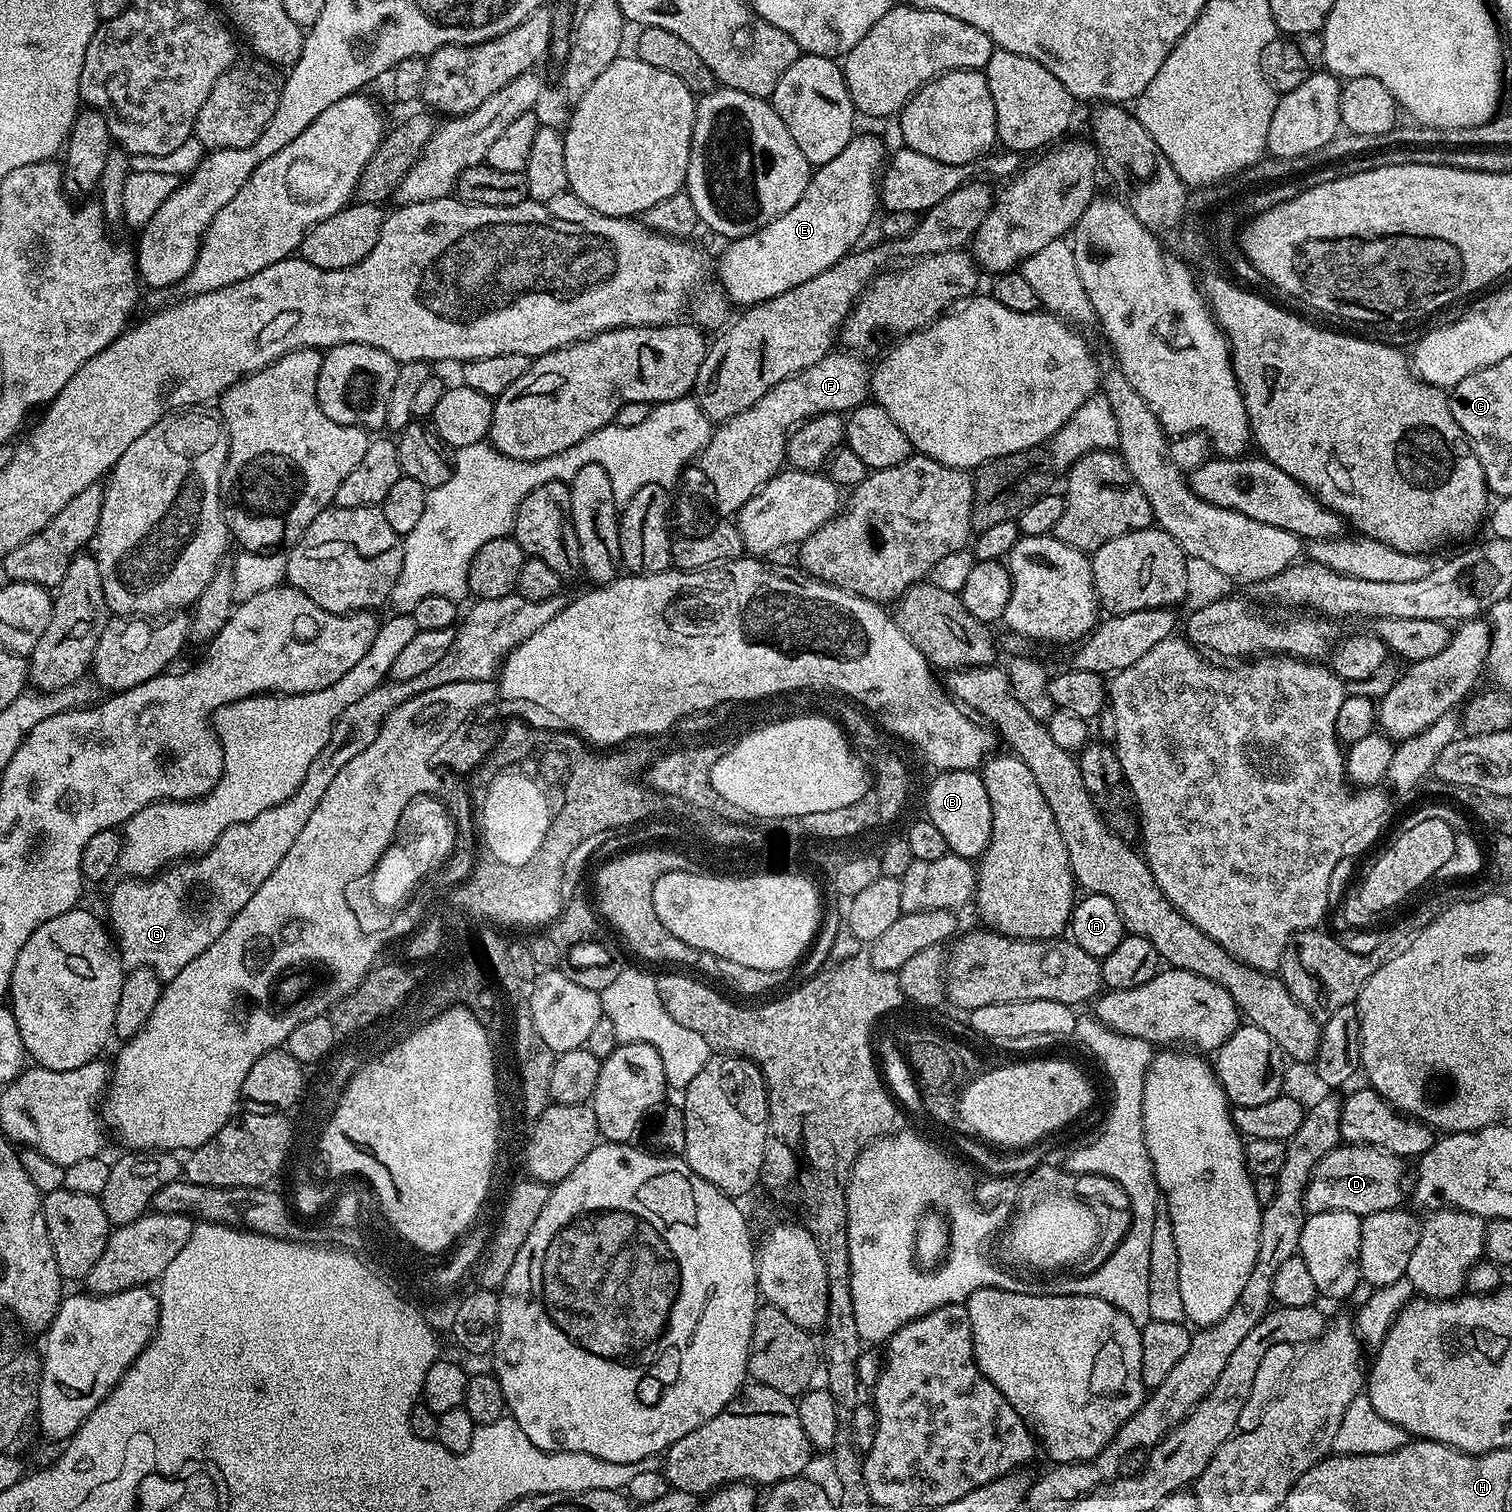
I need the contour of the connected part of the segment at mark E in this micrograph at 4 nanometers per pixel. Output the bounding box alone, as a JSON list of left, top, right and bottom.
[719,132,886,305]

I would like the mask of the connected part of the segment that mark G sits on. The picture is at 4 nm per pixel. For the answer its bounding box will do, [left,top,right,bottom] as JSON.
[107,594,569,982]

